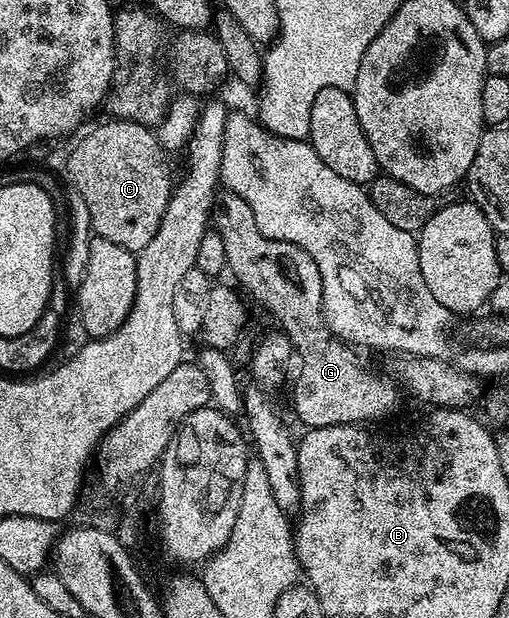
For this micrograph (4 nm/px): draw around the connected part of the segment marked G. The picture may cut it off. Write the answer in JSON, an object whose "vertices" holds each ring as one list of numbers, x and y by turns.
{"vertices":[[224,191,217,196,210,221,214,226,214,232,226,245,227,272,236,276,235,284,245,294,248,292,262,308,268,309,269,315,277,321,275,324,289,337,298,358,298,365,300,361,300,374,292,385,292,409,304,427,317,429,331,425,364,425,372,423,368,421,380,421,383,417,390,416,400,405,401,390,391,376,367,369,356,358,357,350,328,330,324,321,322,275,318,275,318,263,314,263,314,259,310,259,310,255,306,255,306,251,302,251,302,247,294,243,266,239,262,231,258,231,258,223,254,223,254,211,250,203,246,203,246,199,242,199,236,193]]}

